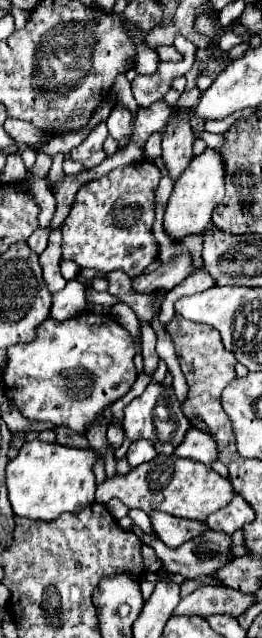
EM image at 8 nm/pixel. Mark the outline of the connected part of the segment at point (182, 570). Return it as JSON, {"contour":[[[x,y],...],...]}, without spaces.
{"contour":[[[205,527],[205,531],[203,531],[199,537],[195,537],[193,541],[183,543],[183,545],[177,547],[177,549],[167,549],[167,547],[161,543],[161,557],[159,557],[159,559],[161,559],[163,567],[165,567],[169,573],[179,573],[179,575],[183,575],[185,579],[203,577],[203,575],[215,577],[215,573],[217,573],[223,565],[227,565],[227,563],[231,563],[231,561],[235,559],[231,547],[233,547],[231,535],[227,535],[227,533],[223,533],[223,531],[215,531],[215,529]]]}

